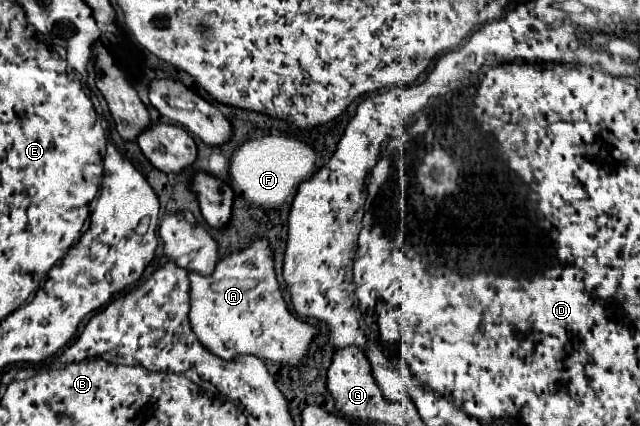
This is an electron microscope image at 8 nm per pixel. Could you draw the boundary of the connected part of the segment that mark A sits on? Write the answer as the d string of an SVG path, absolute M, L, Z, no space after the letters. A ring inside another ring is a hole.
M254 240L242 252L232 252L228 258L222 258L216 264L212 276L200 276L190 272L190 324L194 334L200 338L204 348L214 352L220 358L234 358L238 354L254 354L258 358L282 364L298 364L312 342L316 328L294 318L286 302L282 300L282 292L272 266L272 250L266 240Z

